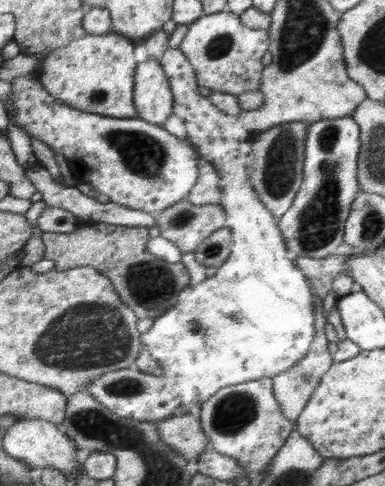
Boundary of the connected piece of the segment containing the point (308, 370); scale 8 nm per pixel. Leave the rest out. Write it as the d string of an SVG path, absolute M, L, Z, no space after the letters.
M306 276L307 282L309 285L311 285L311 289L313 291L312 294L312 301L314 302L314 315L315 315L315 335L313 337L313 340L311 341L310 344L310 349L308 350L308 353L305 354L305 356L301 359L298 360L291 368L284 370L282 373L276 374L273 378L272 378L272 389L274 390L274 397L277 399L277 402L279 403L280 409L282 410L283 416L285 416L285 418L288 418L289 421L293 421L297 424L297 420L298 420L298 416L299 414L301 414L302 408L305 408L305 405L307 404L307 402L309 402L309 399L311 398L311 395L313 394L314 388L319 384L319 381L321 380L321 377L323 376L323 374L325 374L325 372L327 372L327 369L334 363L333 359L332 359L332 354L331 352L329 352L329 350L327 349L327 339L325 338L325 324L326 324L326 318L323 317L323 305L322 305L322 300L314 293L314 290L312 288L312 282L310 280L309 277Z

